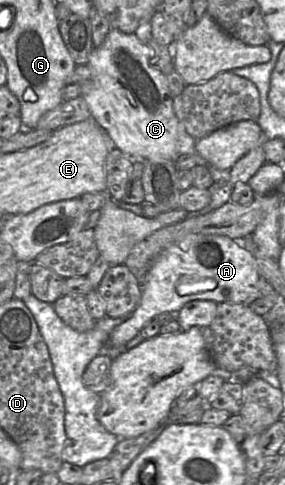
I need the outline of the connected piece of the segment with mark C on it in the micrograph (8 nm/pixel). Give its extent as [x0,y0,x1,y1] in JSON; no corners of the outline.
[81,29,179,162]

